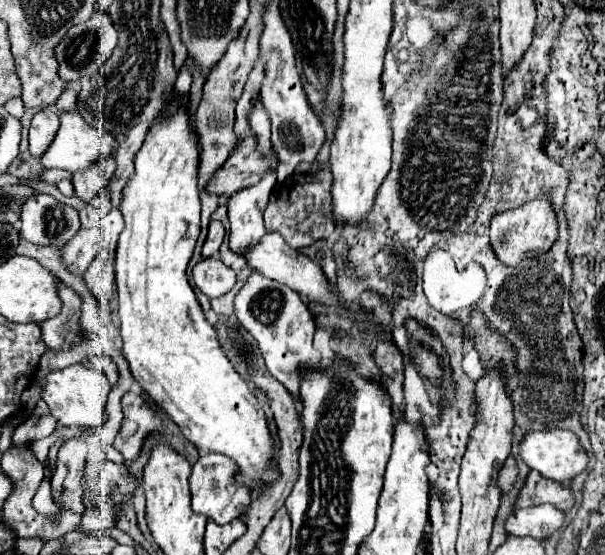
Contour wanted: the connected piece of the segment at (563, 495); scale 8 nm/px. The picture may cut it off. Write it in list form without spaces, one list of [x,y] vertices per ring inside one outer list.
[[[531,470],[529,476],[527,476],[527,484],[521,490],[515,508],[529,508],[529,506],[545,504],[545,502],[567,512],[575,506],[575,496],[573,496],[573,490],[567,484],[547,480],[537,470]]]

